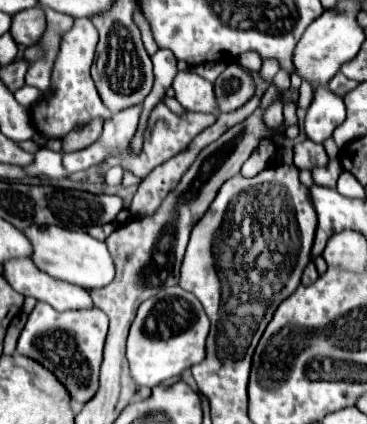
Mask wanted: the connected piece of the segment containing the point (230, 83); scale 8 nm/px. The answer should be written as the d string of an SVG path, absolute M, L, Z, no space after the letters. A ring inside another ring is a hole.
M230 62L214 82L220 112L234 112L256 94L252 74L240 62Z

